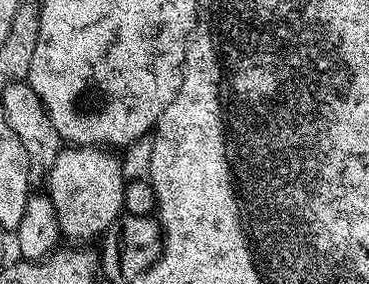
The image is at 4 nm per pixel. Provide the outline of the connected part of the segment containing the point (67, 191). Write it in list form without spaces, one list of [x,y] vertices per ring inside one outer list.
[[[91,146],[61,149],[59,156],[55,156],[55,164],[51,164],[51,172],[47,179],[47,193],[51,204],[55,204],[55,216],[59,216],[61,238],[65,240],[70,238],[73,241],[70,243],[73,244],[89,244],[92,238],[100,239],[105,229],[116,218],[121,217],[124,211],[123,192],[126,181],[121,171],[120,157],[108,149]]]

